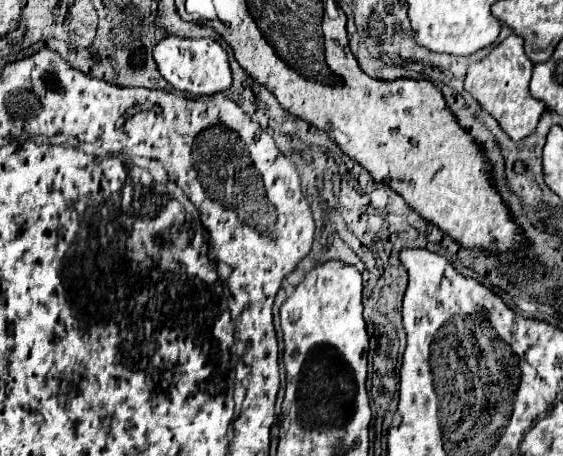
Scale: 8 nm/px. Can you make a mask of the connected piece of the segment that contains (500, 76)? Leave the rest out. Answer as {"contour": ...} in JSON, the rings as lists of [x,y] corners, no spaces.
{"contour":[[[511,34],[499,46],[495,46],[491,54],[485,56],[481,62],[471,64],[465,78],[465,90],[481,104],[483,110],[487,110],[499,122],[499,126],[515,142],[531,136],[539,124],[541,114],[545,112],[545,104],[529,94],[531,72],[533,62],[523,50],[523,38]]]}

